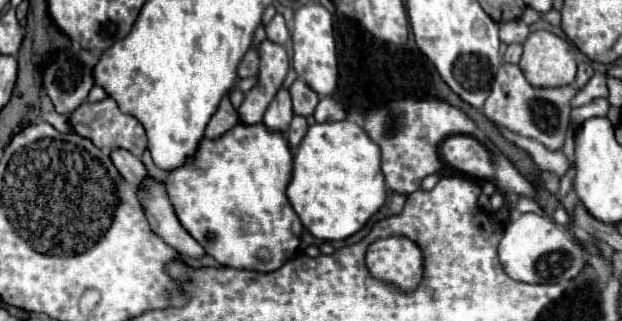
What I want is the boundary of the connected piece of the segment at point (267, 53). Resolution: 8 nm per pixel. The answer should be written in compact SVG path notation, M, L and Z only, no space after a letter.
M269 40L261 42L261 70L257 86L245 94L245 100L239 108L239 116L243 124L259 124L271 100L275 98L277 90L281 88L287 72L289 72L289 58L283 46L273 44Z

